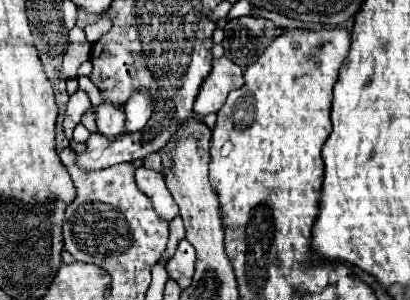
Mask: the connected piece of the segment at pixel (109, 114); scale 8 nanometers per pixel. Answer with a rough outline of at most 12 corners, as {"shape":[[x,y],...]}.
{"shape":[[110,100],[94,108],[100,134],[108,136],[108,120],[124,120],[124,108]]}

